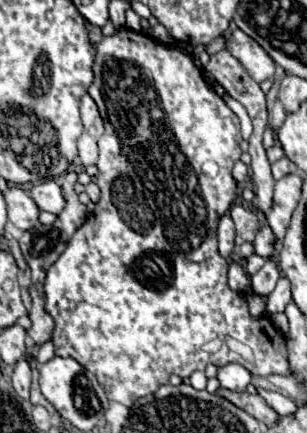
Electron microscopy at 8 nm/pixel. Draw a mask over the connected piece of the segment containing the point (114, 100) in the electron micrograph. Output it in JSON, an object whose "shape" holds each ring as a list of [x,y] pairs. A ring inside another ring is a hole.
{"shape":[[[121,28],[115,34],[105,36],[99,44],[95,44],[93,72],[95,72],[95,80],[89,86],[89,96],[99,106],[99,112],[105,122],[105,134],[99,138],[99,160],[97,160],[99,174],[95,176],[95,182],[101,188],[101,198],[95,204],[95,210],[87,216],[85,224],[73,234],[73,238],[69,240],[69,246],[59,256],[59,260],[47,270],[45,308],[51,314],[51,318],[55,320],[55,330],[53,330],[55,354],[63,358],[79,360],[83,368],[87,368],[91,374],[97,376],[107,398],[113,402],[121,402],[125,406],[133,406],[135,400],[153,394],[161,384],[169,382],[171,374],[185,378],[185,376],[191,376],[191,372],[195,370],[205,370],[207,364],[225,366],[229,362],[235,362],[247,368],[253,376],[289,374],[287,348],[285,348],[283,334],[275,330],[275,326],[271,324],[267,316],[261,316],[261,320],[257,322],[251,320],[245,298],[241,298],[239,292],[233,292],[227,286],[229,264],[217,250],[217,222],[231,208],[233,200],[237,198],[237,182],[231,176],[231,168],[241,156],[239,118],[223,102],[223,98],[209,86],[209,82],[205,82],[203,70],[193,64],[189,54],[177,50],[175,46],[165,46],[129,28]]]}

